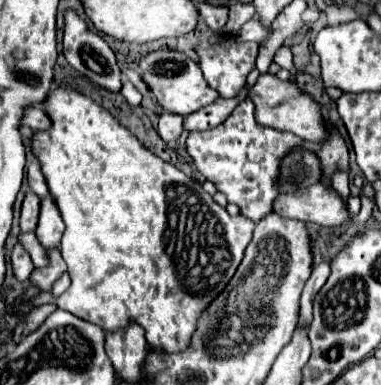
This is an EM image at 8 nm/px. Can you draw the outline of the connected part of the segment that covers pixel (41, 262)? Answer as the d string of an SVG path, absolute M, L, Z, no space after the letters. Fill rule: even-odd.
M33 232L19 234L19 242L27 248L27 252L29 252L29 256L31 256L35 268L45 268L45 266L49 264L49 260L47 260L47 250L39 244L39 240L35 238Z

